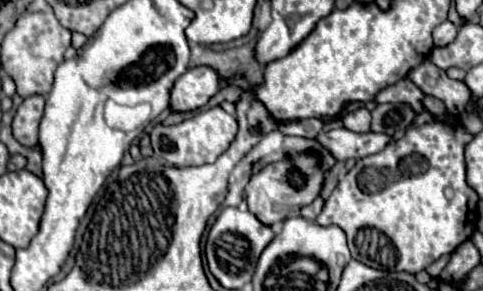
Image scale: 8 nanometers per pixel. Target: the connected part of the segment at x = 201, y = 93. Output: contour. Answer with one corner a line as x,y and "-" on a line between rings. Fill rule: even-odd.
193,67
183,73
171,91
171,111
187,113
203,107
219,91
219,75
211,67

